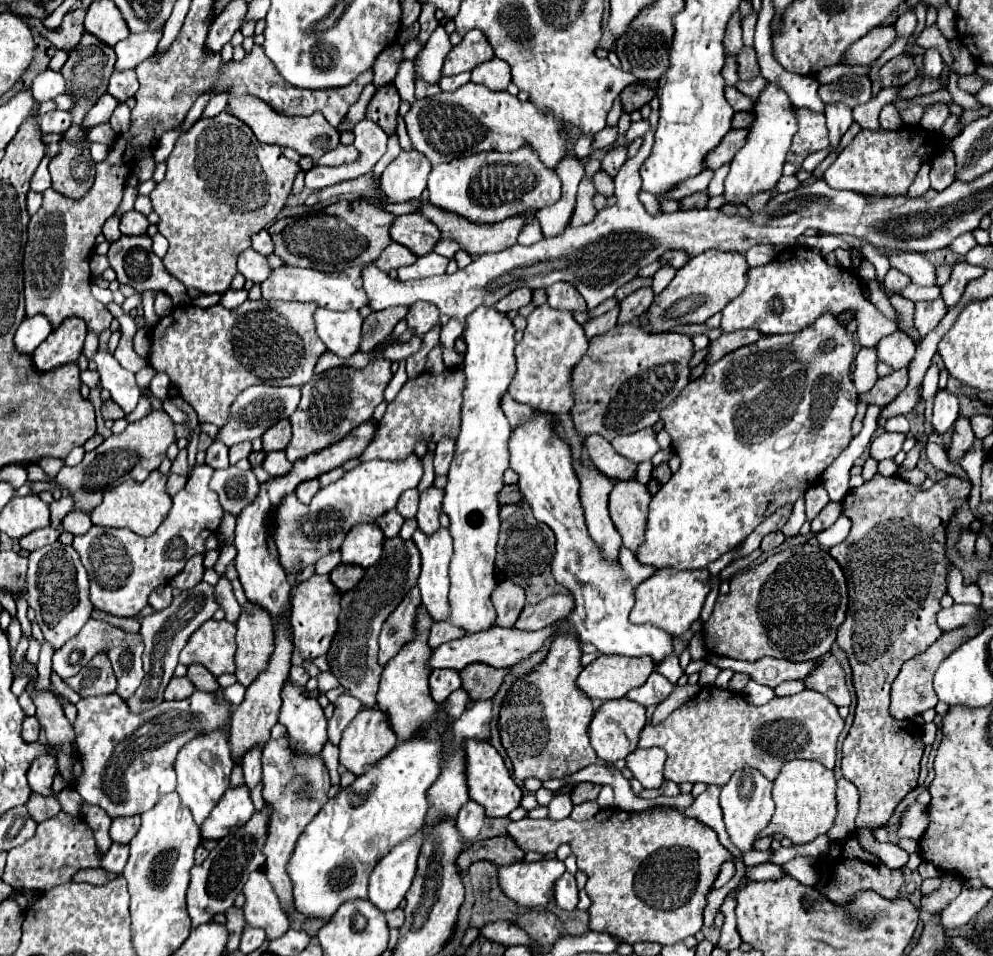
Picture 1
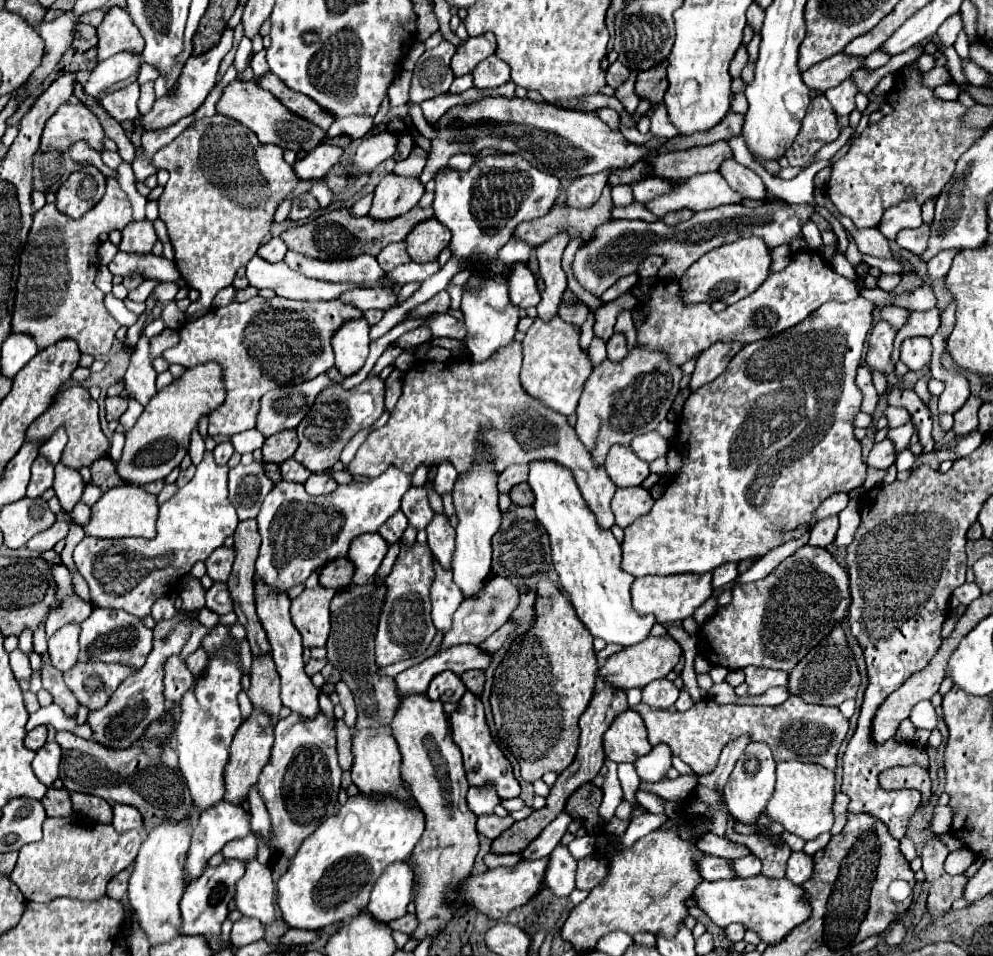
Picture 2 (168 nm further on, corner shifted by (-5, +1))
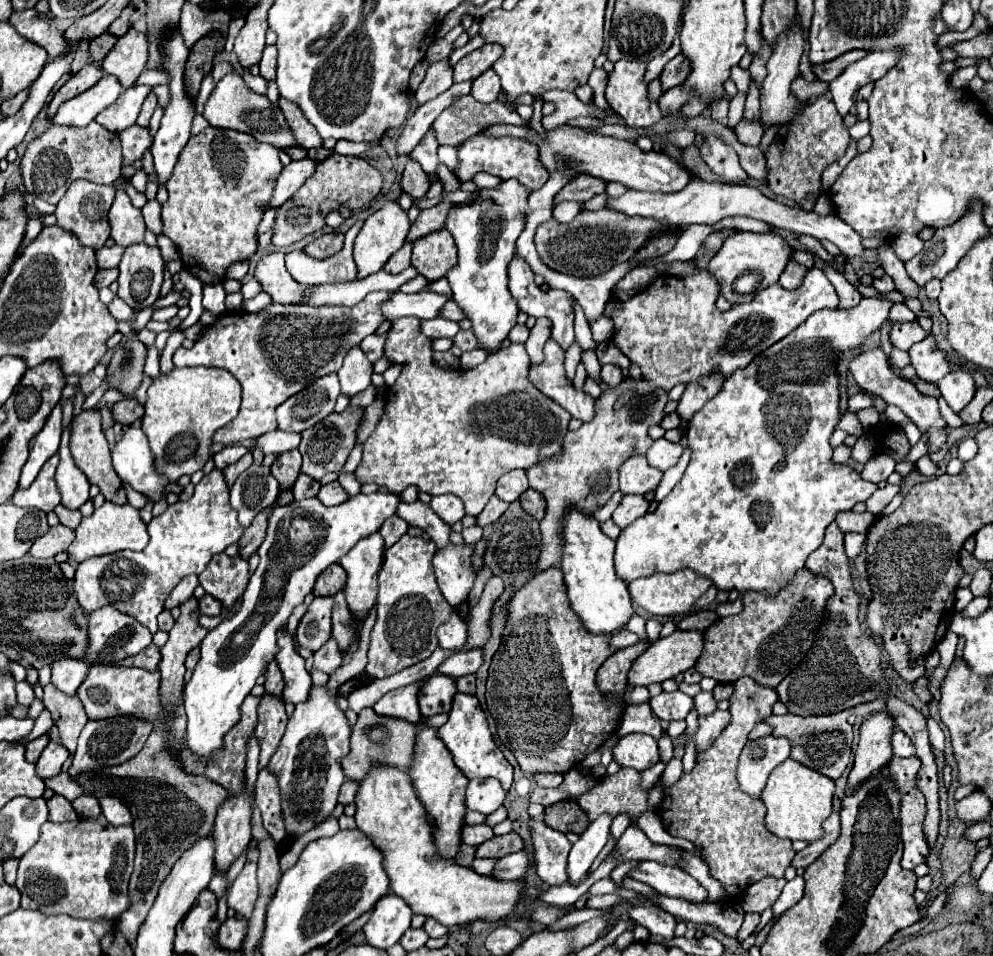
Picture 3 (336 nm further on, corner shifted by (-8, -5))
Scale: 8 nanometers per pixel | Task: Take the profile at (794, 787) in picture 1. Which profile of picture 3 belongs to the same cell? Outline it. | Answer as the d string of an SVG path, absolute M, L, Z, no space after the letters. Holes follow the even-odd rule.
M788 758L772 770L762 790L760 798L766 806L764 824L778 838L812 842L820 838L820 824L832 812L832 796L834 796L834 782L830 778L824 778L824 774L800 766L796 760Z

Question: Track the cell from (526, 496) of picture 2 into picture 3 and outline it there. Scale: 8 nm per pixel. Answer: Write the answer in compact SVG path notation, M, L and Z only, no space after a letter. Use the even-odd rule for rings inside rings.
M526 490L522 496L520 496L520 502L522 502L522 508L524 512L528 512L532 518L536 520L542 520L544 518L544 510L546 510L546 500L540 492L536 490Z

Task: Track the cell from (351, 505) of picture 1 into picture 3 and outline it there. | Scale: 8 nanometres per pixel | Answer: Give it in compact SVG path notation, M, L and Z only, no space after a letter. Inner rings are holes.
M376 492L376 494L358 494L350 496L344 504L338 508L324 506L318 498L308 498L300 502L292 502L288 506L276 506L270 524L268 524L268 536L264 544L260 546L260 564L256 572L252 574L248 588L242 596L242 604L238 612L230 618L224 618L214 630L208 632L208 636L200 644L200 660L194 668L192 680L184 686L184 708L188 716L188 728L186 728L186 740L194 754L208 756L216 748L220 748L224 734L240 720L240 704L250 694L250 690L256 684L256 678L264 674L268 664L276 658L278 652L278 638L276 634L280 628L286 626L292 610L304 602L306 594L312 592L316 578L322 570L326 570L330 564L336 564L352 546L356 546L358 540L374 534L380 530L384 520L388 520L392 514L396 514L396 506L400 504L398 494L392 492Z

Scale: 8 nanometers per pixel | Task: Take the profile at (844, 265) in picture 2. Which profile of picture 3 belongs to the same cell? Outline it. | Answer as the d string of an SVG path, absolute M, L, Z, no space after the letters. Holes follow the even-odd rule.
M894 303L890 309L889 319L894 322L912 322L917 316L904 303Z

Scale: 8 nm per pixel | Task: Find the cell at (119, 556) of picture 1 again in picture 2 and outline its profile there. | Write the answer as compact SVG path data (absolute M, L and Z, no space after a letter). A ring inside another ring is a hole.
M205 452L191 482L159 506L157 536L153 540L85 536L73 552L73 560L89 584L91 600L101 608L125 610L143 618L159 596L175 592L175 586L181 584L193 564L207 560L239 524L237 510L227 500L227 472L227 466L217 466L213 454Z

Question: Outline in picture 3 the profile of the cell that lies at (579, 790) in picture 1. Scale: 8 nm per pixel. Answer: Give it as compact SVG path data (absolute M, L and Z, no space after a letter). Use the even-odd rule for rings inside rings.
M562 800L562 802L548 806L544 810L544 822L554 830L576 832L576 834L580 834L588 826L584 812L576 808L574 800Z

